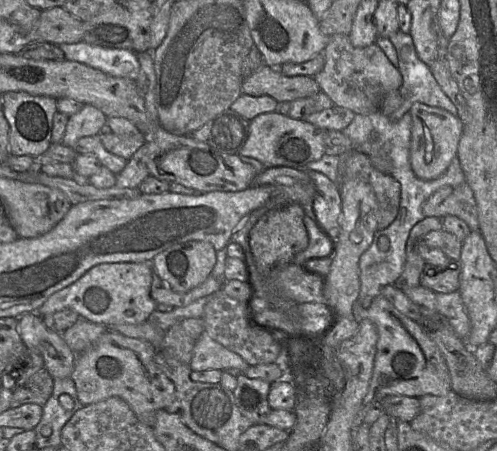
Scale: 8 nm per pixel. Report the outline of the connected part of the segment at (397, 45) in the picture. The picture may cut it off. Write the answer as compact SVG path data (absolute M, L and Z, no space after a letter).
M398 30L388 38L378 36L374 44L376 44L384 52L389 61L398 68L403 79L403 83L399 89L402 96L402 104L389 116L391 121L398 121L410 110L415 102L420 102L428 106L439 107L447 110L453 115L457 115L456 106L443 92L434 78L429 66L419 59L410 34L406 34Z

